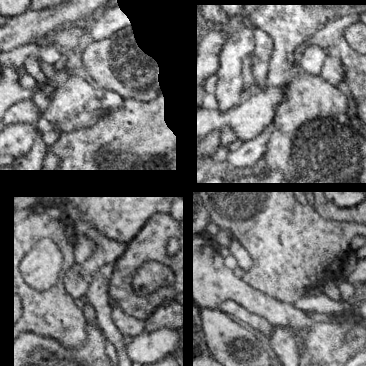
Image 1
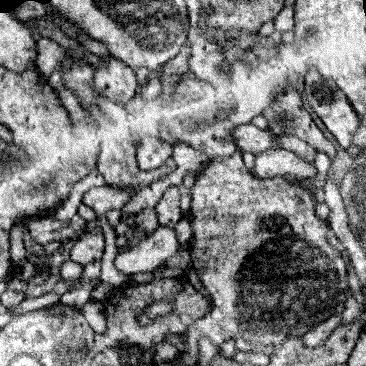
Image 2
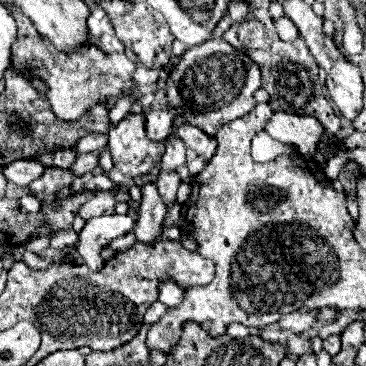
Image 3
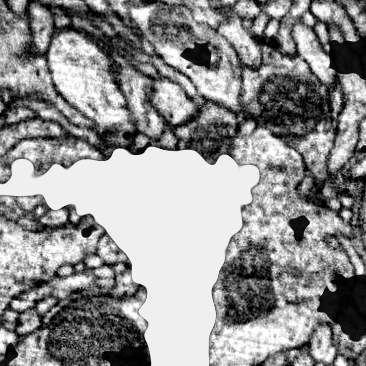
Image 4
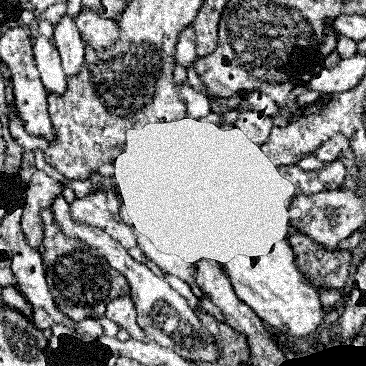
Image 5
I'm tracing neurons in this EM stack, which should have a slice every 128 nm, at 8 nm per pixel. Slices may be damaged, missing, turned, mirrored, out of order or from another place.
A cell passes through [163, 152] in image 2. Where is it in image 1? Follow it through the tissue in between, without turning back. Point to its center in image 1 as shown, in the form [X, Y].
[228, 91]

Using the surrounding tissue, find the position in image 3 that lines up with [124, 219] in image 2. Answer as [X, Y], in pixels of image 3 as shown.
[129, 182]

